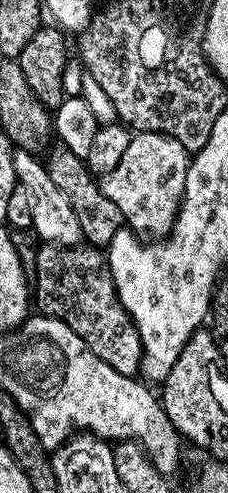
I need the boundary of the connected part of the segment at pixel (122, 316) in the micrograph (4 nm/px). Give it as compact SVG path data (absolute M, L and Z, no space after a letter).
M44 243L33 269L33 300L42 315L65 322L117 374L135 376L140 371L143 347L139 331L119 301L111 267L98 247Z

